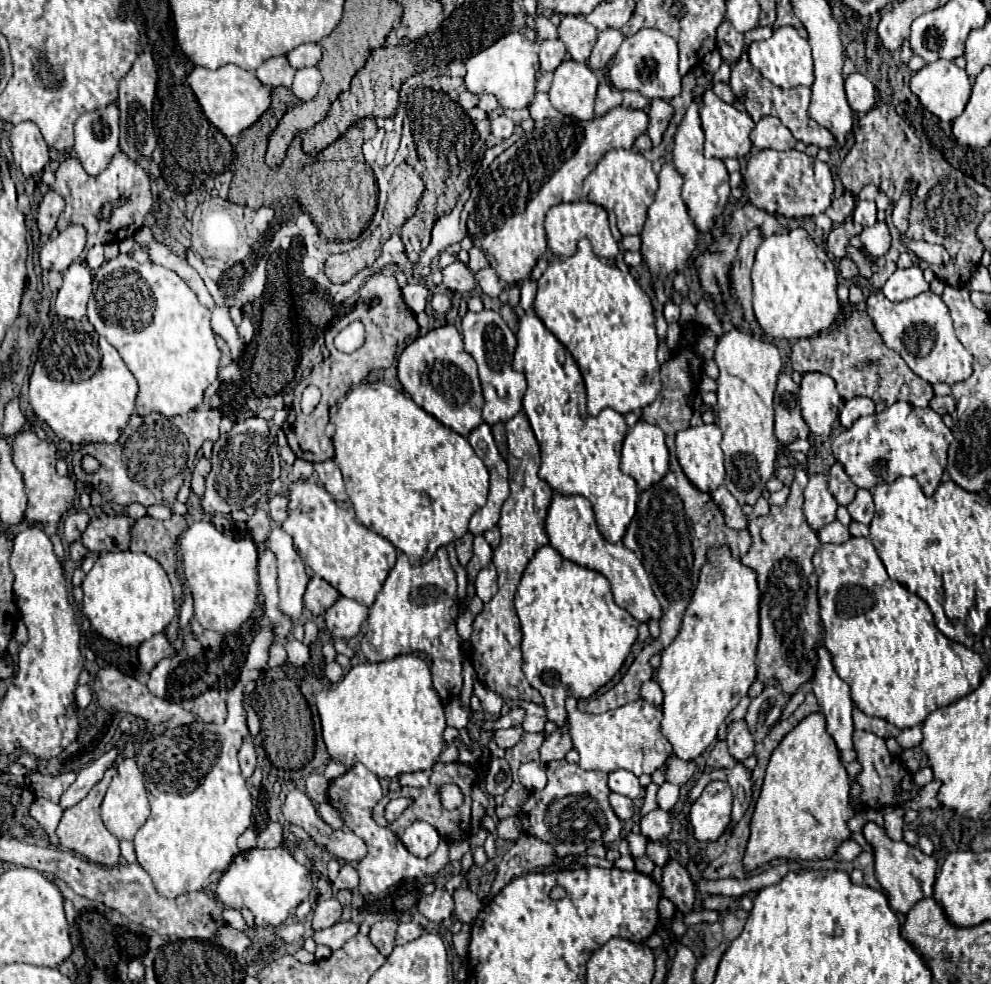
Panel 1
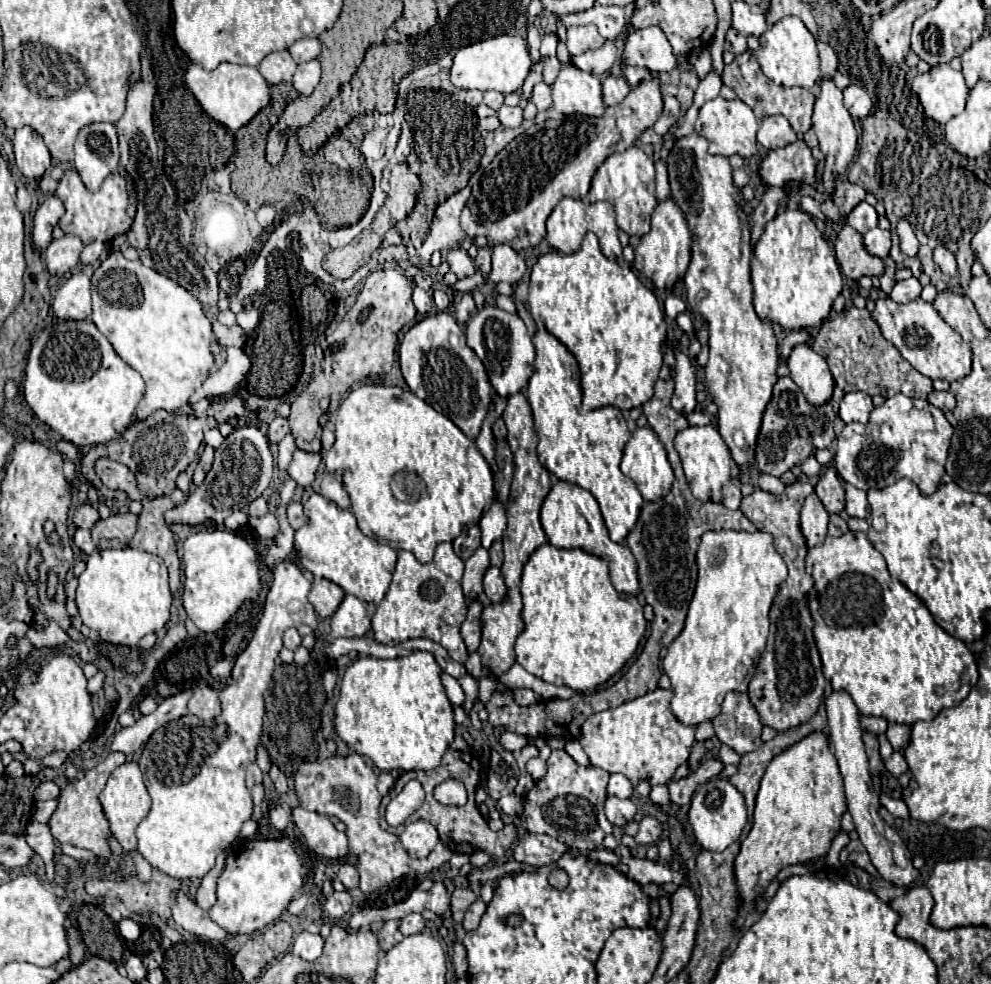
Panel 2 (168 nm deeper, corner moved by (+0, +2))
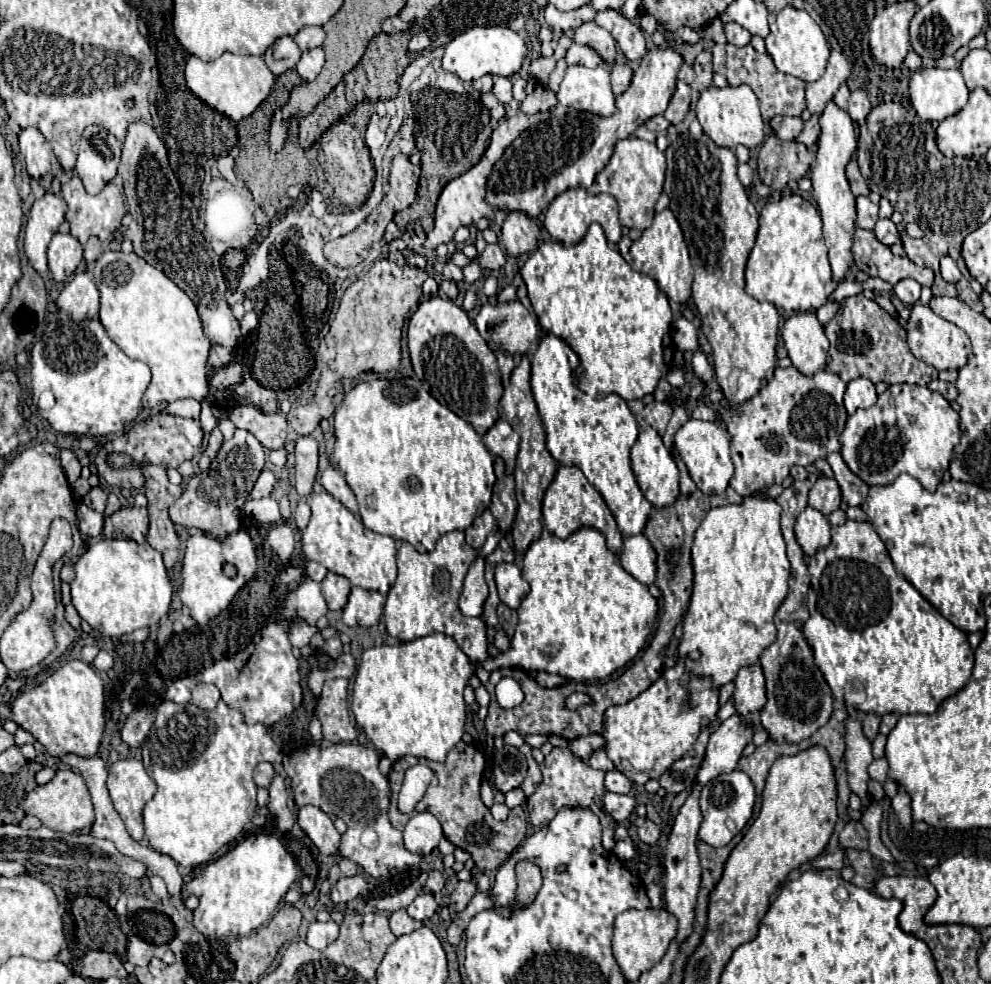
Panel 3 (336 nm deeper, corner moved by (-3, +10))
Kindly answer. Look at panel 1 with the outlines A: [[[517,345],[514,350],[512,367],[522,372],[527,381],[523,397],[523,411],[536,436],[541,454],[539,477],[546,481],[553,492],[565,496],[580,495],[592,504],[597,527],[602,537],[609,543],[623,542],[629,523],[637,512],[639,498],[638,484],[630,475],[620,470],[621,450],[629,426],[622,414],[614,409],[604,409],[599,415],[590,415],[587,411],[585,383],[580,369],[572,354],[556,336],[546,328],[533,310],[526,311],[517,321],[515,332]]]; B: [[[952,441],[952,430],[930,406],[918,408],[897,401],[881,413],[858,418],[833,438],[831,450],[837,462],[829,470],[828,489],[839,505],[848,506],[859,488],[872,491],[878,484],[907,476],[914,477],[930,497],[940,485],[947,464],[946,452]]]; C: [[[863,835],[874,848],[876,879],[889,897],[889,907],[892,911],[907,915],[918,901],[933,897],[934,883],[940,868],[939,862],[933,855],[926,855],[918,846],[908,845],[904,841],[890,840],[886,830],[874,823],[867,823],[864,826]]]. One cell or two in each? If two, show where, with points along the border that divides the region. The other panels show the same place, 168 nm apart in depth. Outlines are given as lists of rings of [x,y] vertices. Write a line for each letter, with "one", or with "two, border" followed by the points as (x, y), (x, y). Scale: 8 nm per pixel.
A: one
B: two, border (837, 462), (841, 464), (849, 478), (859, 487)
C: one

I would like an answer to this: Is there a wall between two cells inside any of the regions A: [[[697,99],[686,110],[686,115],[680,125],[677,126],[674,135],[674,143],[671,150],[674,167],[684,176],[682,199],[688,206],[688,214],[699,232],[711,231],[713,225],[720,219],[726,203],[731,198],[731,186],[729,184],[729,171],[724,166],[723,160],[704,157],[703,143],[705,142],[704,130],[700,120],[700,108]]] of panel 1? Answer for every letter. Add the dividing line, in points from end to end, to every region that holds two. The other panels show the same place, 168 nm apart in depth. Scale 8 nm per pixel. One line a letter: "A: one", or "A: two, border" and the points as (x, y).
A: one

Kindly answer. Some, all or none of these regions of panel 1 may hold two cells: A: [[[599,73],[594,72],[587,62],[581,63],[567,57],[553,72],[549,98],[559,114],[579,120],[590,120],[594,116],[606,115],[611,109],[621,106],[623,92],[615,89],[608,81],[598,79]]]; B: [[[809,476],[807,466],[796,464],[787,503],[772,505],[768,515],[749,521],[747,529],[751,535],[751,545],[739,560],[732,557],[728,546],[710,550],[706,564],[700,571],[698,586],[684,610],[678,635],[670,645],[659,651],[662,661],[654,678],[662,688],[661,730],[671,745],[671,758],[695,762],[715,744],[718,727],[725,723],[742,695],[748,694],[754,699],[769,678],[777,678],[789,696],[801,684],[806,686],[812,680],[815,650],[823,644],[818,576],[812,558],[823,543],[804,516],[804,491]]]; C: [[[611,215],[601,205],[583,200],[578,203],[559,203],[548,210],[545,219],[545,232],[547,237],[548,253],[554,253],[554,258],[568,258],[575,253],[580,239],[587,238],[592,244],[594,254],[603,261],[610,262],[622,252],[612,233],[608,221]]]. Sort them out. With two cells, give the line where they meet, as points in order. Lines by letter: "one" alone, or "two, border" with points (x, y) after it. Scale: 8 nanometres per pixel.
A: two, border (600, 80), (594, 97), (593, 113), (595, 115)
B: two, border (738, 560), (755, 574), (759, 590), (756, 676), (749, 686), (748, 693)
C: one

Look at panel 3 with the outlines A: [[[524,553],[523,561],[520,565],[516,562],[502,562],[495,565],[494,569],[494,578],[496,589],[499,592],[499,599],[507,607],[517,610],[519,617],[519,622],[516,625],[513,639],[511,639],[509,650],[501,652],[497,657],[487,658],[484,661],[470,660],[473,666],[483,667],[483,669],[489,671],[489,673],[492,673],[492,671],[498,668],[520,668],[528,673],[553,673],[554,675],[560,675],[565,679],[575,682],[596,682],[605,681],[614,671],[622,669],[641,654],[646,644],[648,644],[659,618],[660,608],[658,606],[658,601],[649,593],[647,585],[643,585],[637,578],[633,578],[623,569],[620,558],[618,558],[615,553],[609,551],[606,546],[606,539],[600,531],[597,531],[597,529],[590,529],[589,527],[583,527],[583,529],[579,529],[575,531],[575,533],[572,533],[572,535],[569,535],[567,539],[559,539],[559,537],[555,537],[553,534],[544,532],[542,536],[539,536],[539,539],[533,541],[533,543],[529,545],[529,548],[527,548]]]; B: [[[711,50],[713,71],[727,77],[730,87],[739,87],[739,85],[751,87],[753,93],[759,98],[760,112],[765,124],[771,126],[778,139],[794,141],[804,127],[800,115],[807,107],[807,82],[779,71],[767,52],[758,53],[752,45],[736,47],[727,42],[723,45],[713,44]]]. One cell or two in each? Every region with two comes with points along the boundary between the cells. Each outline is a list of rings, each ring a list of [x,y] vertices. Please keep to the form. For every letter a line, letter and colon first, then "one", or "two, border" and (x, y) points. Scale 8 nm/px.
A: two, border (520, 564), (521, 575), (529, 585), (529, 589), (516, 609)
B: two, border (799, 116), (775, 114), (767, 123)

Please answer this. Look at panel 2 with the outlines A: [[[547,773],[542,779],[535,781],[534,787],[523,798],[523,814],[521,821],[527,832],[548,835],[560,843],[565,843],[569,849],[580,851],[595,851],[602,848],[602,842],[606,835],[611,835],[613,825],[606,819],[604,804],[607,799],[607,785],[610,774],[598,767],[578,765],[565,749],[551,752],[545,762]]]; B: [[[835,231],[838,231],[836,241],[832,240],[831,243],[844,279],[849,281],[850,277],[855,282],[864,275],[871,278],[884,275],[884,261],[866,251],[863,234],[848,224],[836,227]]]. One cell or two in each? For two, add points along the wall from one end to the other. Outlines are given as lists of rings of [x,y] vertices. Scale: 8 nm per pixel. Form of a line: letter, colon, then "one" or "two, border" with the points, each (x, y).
A: one
B: one

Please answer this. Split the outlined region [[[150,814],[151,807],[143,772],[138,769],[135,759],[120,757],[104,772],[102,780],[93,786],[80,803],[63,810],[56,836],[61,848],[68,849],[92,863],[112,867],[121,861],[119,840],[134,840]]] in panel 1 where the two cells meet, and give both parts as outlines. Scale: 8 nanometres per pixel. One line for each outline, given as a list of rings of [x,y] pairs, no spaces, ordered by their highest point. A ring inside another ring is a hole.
[[[120,757],[114,766],[117,769],[117,773],[111,779],[110,786],[106,791],[104,800],[102,800],[102,822],[119,840],[134,840],[134,836],[136,836],[140,827],[146,823],[148,816],[151,814],[151,807],[145,786],[145,776],[138,769],[135,759]]]
[[[115,766],[108,768],[102,780],[94,785],[88,795],[69,809],[63,810],[58,828],[56,828],[56,836],[58,836],[59,846],[74,852],[77,856],[82,856],[92,863],[112,867],[121,861],[121,849],[119,849],[119,839],[114,835],[102,822],[101,806],[102,800],[106,795],[106,791],[110,786],[111,779],[114,778],[117,769]]]

